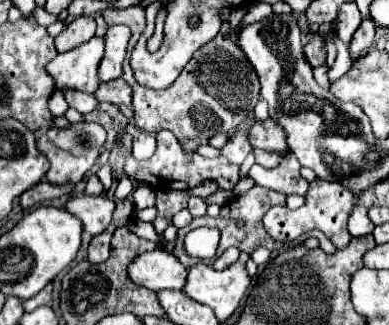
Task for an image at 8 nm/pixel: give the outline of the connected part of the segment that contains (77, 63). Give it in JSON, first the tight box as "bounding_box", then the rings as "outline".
{"bounding_box":[47,36,105,94],"outline":[[[95,36],[89,42],[55,56],[55,60],[47,64],[47,72],[51,72],[57,90],[73,88],[93,94],[101,84],[97,70],[103,60],[103,52],[105,52],[105,38]]]}

